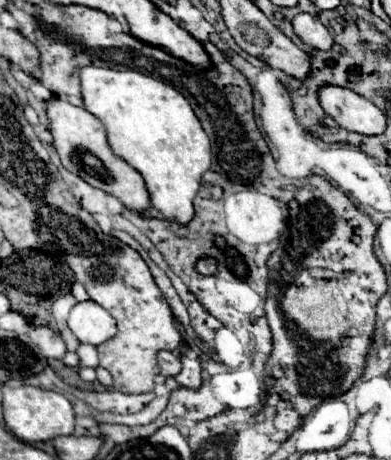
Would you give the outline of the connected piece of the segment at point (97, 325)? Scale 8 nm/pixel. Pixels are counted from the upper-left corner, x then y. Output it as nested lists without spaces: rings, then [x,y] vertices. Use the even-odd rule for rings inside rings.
[[[93,300],[77,302],[73,306],[69,316],[69,328],[81,342],[93,346],[99,346],[117,334],[113,316]]]

